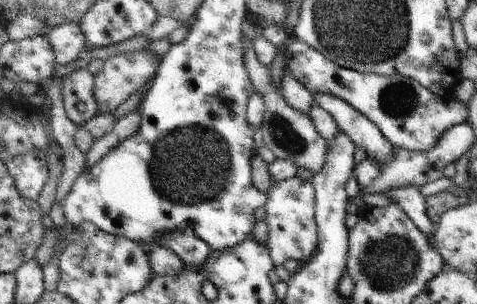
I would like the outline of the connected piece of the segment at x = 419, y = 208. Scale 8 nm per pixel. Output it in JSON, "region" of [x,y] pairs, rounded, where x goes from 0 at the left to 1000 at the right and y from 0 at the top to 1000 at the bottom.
{"region":[[[853,609],[841,622],[820,622],[811,641],[832,681],[841,681],[849,694],[883,766],[891,766],[897,783],[904,783],[912,766],[914,740],[895,707],[893,651],[878,635],[878,615]]]}

